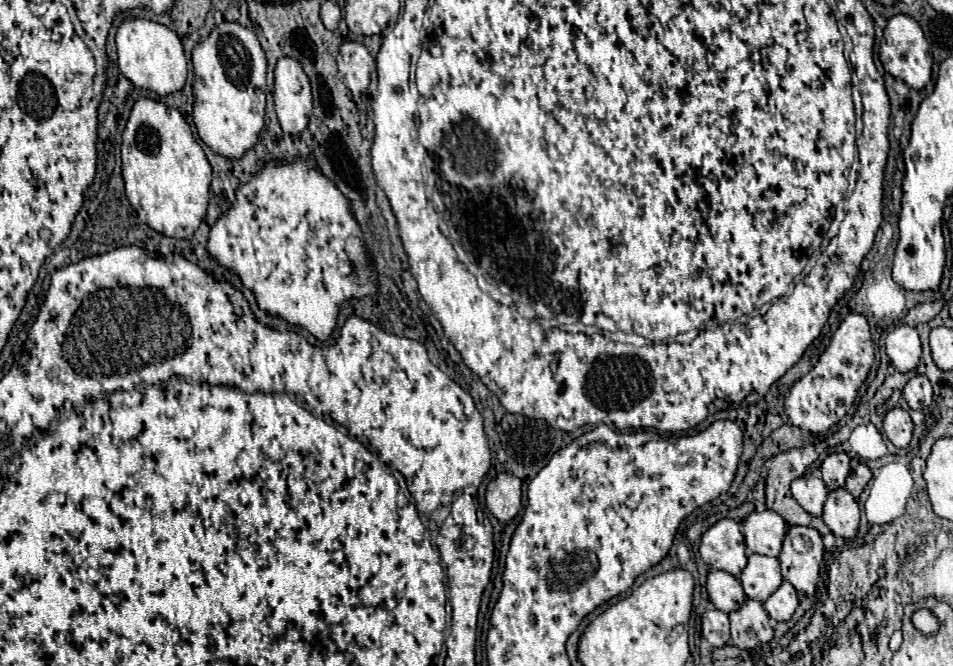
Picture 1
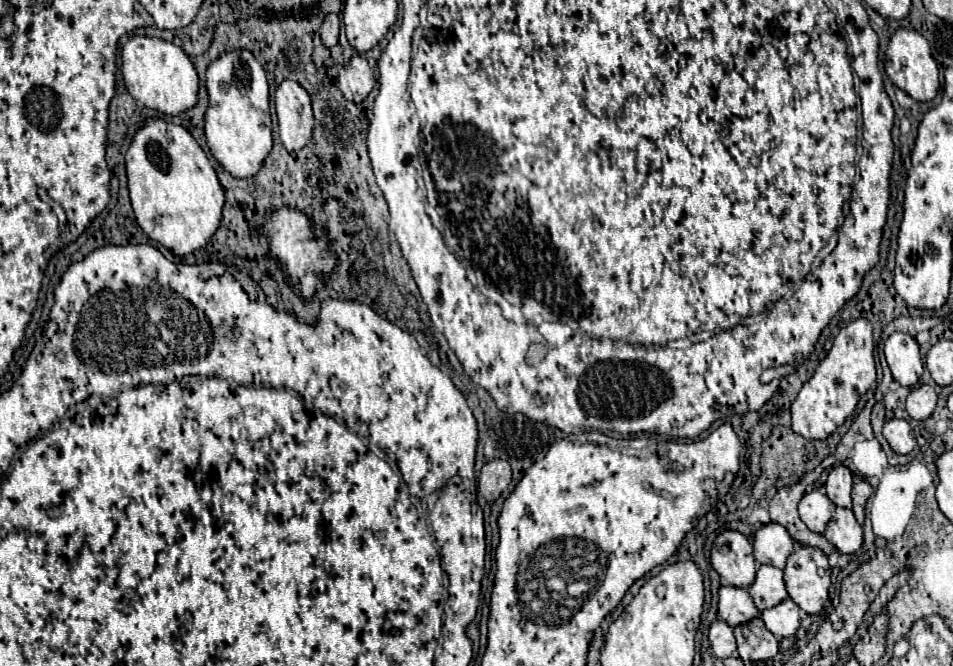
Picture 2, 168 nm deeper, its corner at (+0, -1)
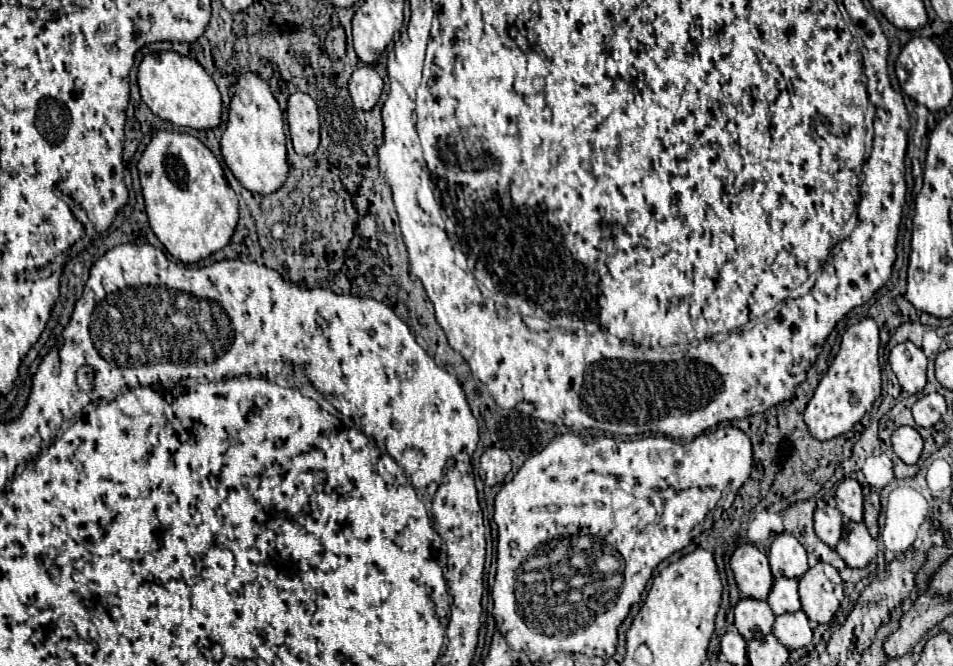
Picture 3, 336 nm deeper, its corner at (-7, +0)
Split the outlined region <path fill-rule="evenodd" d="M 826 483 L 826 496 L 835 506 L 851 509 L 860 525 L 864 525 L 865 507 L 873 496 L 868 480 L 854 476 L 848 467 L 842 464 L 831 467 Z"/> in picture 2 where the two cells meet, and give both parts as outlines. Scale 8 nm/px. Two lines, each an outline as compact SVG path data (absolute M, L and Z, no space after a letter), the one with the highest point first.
M842 464L831 467L828 472L826 483L826 496L835 506L852 509L853 502L851 491L853 488L854 475L848 467Z
M854 477L853 488L851 491L851 499L853 506L851 511L854 512L857 521L860 525L864 525L865 521L865 507L867 506L867 501L873 496L873 489L870 486L868 480L861 477Z

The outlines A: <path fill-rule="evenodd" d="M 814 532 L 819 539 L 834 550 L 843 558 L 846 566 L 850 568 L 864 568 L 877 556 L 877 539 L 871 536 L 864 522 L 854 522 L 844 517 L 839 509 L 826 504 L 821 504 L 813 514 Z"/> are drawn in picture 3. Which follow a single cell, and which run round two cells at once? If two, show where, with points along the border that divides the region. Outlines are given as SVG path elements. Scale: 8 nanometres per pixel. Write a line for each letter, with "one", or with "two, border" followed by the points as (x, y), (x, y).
A: two, border (844, 517), (842, 519), (841, 533), (834, 549)

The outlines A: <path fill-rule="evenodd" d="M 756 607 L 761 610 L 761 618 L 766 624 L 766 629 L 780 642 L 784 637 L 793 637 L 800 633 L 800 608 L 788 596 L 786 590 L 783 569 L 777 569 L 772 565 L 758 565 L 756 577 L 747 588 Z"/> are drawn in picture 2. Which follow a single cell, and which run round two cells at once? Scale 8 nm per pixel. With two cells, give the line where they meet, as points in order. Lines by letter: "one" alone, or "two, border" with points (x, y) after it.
A: two, border (789, 598), (785, 598), (774, 606), (761, 611)

